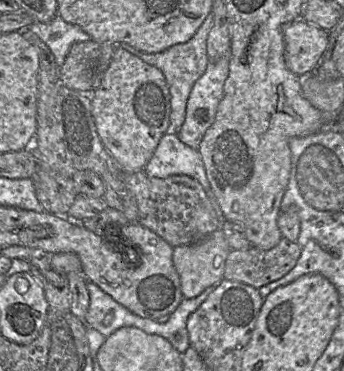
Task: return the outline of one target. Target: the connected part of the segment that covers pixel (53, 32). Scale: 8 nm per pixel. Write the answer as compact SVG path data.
M58 16L46 23L33 21L27 29L48 47L58 67L63 64L73 44L91 39L79 27L64 22Z

